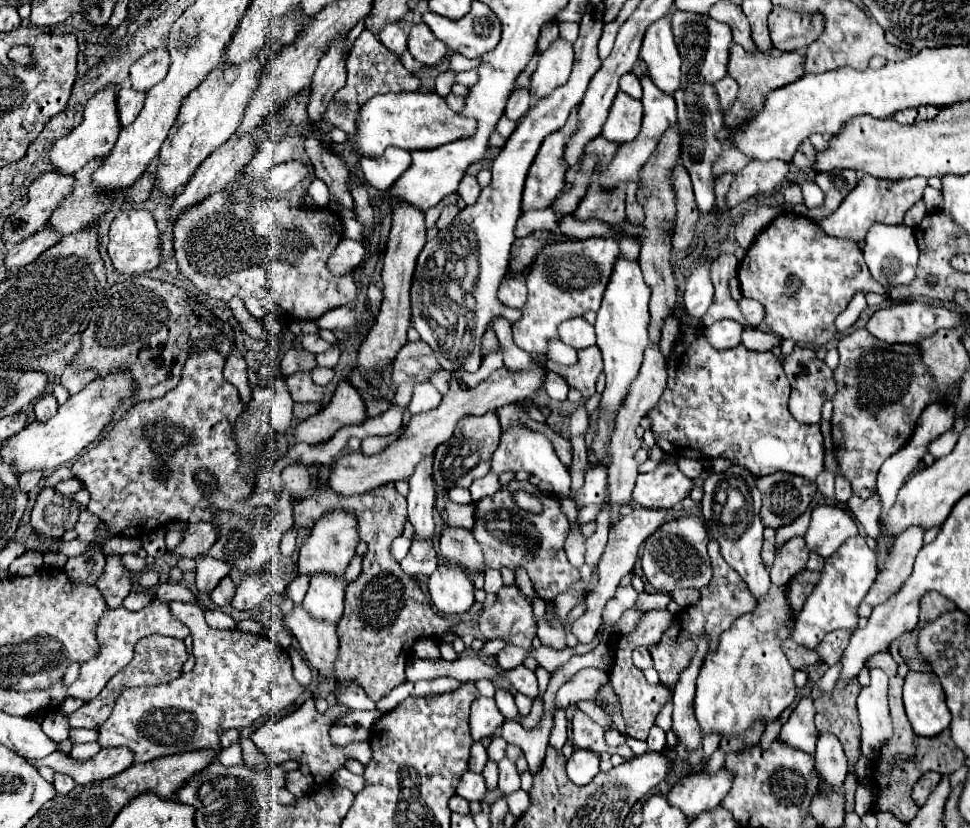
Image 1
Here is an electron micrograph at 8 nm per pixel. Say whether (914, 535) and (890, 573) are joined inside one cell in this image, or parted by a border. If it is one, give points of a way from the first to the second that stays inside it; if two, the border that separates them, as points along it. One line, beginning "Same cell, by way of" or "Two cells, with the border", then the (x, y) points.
Same cell, by way of (901, 554)

